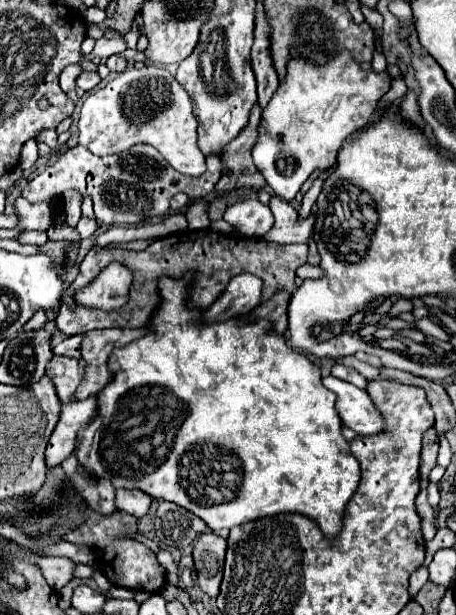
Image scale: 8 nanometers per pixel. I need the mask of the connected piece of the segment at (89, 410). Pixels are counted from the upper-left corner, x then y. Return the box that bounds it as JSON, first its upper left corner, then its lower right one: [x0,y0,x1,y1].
[47,395,97,467]

